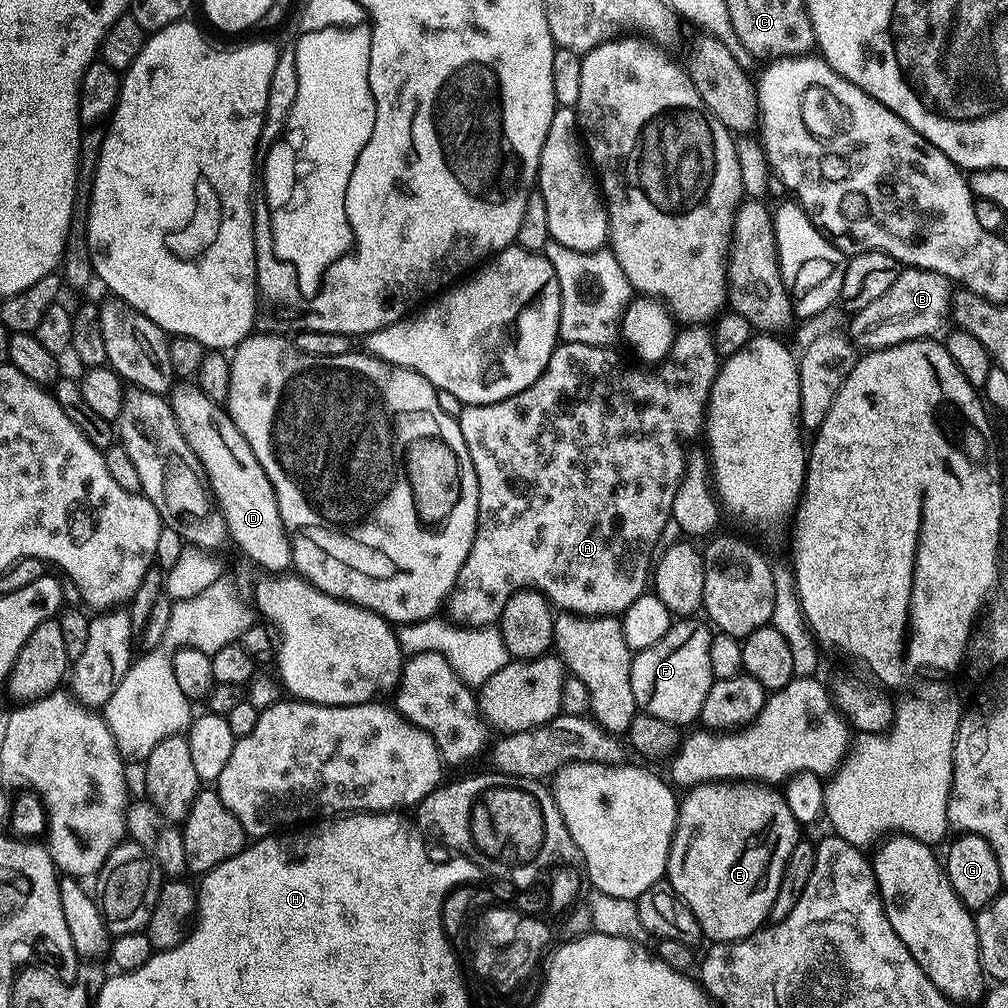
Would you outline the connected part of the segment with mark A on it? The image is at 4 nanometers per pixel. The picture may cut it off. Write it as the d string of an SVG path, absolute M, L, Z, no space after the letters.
M691 325L690 332L692 332L692 360L686 361L685 364L665 363L659 369L660 376L647 376L636 368L627 368L623 358L615 352L615 347L560 342L550 354L550 362L546 362L546 370L542 370L540 377L532 385L526 386L526 390L497 404L465 406L458 419L462 438L466 438L466 450L470 450L470 462L474 462L474 470L478 478L478 518L470 554L466 562L462 562L462 570L458 570L456 587L446 601L447 607L449 609L452 607L450 616L453 621L473 626L495 625L503 614L503 607L506 606L507 600L516 591L522 589L536 589L557 609L581 616L622 614L638 597L645 595L650 584L650 573L654 568L656 543L659 542L664 527L667 524L669 526L672 520L675 495L678 494L685 475L688 464L686 463L687 444L699 432L701 435L705 431L708 401L712 399L712 387L722 363L720 351L716 349L715 335L705 325Z

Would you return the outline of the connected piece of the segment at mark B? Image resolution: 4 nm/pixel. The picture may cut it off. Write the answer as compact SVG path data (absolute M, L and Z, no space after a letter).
M905 267L898 274L894 286L890 286L890 290L886 290L886 294L882 294L882 298L870 302L870 306L866 306L861 312L855 313L849 319L852 321L848 324L846 336L857 349L863 350L865 353L877 352L883 348L905 344L907 340L923 340L931 337L939 330L940 323L944 319L947 321L949 316L950 281L947 277L938 272L931 272L930 270Z

